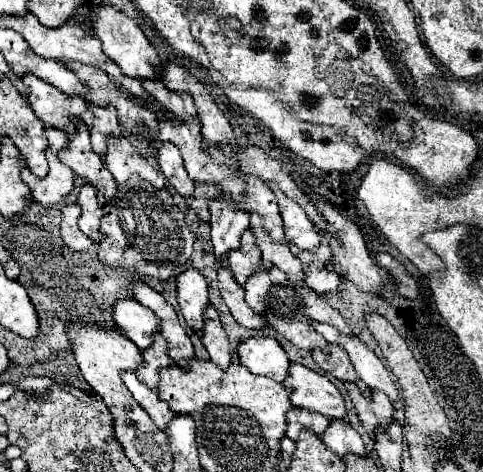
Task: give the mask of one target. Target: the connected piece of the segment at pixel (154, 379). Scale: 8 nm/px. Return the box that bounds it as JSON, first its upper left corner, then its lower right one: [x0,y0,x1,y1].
[136,334,174,390]

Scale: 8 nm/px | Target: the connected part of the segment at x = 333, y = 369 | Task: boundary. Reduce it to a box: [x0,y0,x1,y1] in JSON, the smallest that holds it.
[312,346,370,396]

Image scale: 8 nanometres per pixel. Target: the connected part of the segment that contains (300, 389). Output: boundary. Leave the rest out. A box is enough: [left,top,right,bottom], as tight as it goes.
[284,362,344,418]

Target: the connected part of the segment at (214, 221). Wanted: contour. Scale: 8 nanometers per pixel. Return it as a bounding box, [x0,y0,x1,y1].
[208,196,250,258]

